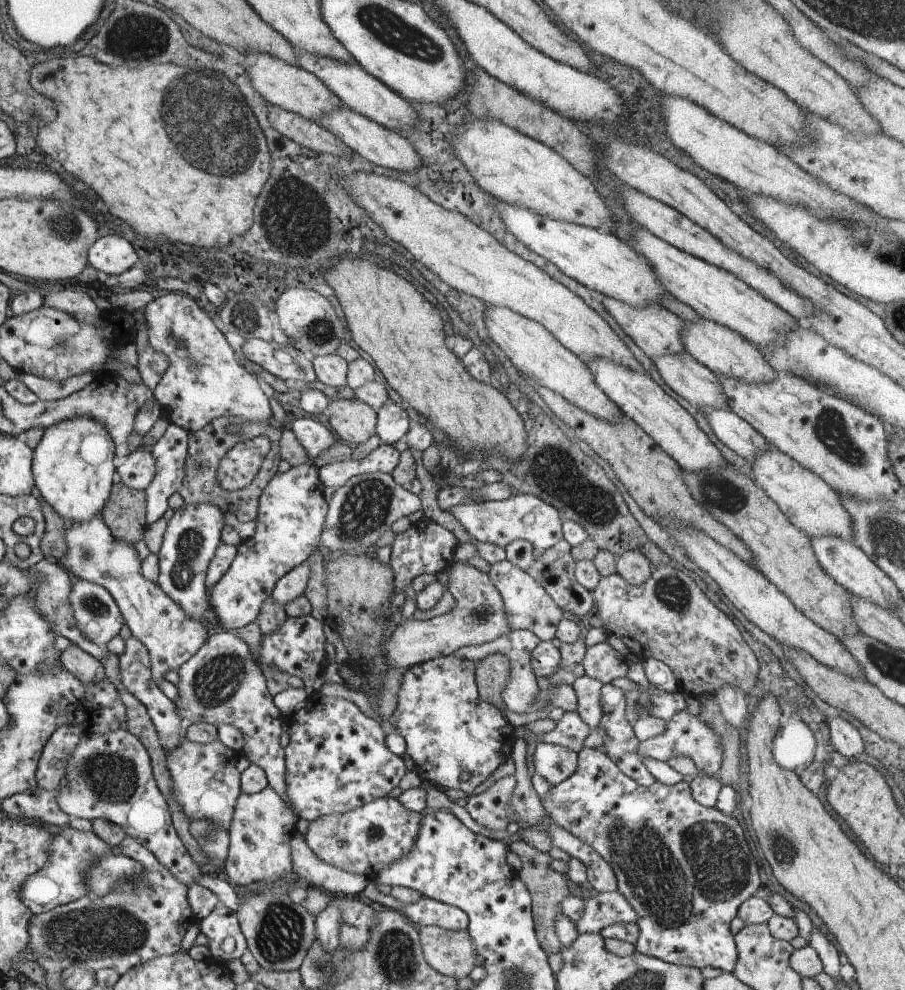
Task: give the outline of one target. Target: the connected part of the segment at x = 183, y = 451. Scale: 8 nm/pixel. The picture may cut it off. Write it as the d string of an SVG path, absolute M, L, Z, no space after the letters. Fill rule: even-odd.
M170 422L164 435L155 442L152 448L152 454L155 458L157 471L153 481L150 483L146 491L147 507L145 508L146 527L154 524L159 518L164 516L164 512L168 510L168 497L177 492L183 483L185 475L185 462L188 456L190 433L185 428L180 428L178 425Z

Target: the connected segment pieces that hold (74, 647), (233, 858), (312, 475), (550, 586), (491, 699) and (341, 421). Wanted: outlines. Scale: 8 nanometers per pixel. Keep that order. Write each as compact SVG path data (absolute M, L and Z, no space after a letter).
M71 643L65 651L60 652L60 664L83 683L97 683L106 678L104 667L97 657L82 650L76 643Z
M269 786L257 793L246 794L241 792L235 806L236 815L228 830L229 854L223 866L223 877L227 878L233 886L248 886L248 884L254 884L254 882L274 881L282 878L282 876L292 877L293 861L290 844L297 832L296 823L299 821L299 817L296 812L286 804L286 800L278 792Z
M308 463L304 465L298 465L297 467L292 467L288 472L285 473L278 472L270 479L270 482L266 485L266 488L262 491L262 494L259 498L259 513L256 520L257 530L255 535L252 538L245 539L244 542L237 546L237 558L233 560L233 564L229 570L225 572L224 578L222 578L217 586L212 590L213 593L211 595L212 598L210 599L210 604L212 606L213 617L218 618L218 620L214 620L215 622L222 624L224 628L235 630L245 627L247 624L256 621L259 618L259 614L261 612L262 606L264 606L265 600L272 596L277 582L284 578L284 576L290 571L292 571L294 567L304 563L308 556L310 556L310 554L312 554L312 552L319 546L321 542L322 531L325 530L325 518L329 510L329 504L326 500L326 496L324 495L325 487L326 486L324 486L321 480L320 470L318 470L314 464Z
M518 539L511 542L506 548L507 559L518 566L524 572L532 575L534 580L540 583L544 590L554 599L554 602L561 608L562 611L570 612L576 616L589 615L594 616L595 602L593 592L589 591L585 586L582 586L575 575L575 563L571 555L571 544L566 541L558 541L554 546L551 546L545 551L533 550L530 542Z
M493 653L478 660L475 681L479 692L479 699L493 704L502 714L508 709L502 700L502 693L506 688L510 673L510 659L502 653Z
M358 399L329 401L330 426L350 444L362 444L377 430L376 412L369 404Z

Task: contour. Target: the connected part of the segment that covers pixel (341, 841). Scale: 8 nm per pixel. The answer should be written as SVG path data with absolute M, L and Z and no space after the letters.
M397 795L385 796L343 815L329 814L310 821L303 836L326 864L377 881L380 872L410 852L420 836L421 818L421 813L407 809Z

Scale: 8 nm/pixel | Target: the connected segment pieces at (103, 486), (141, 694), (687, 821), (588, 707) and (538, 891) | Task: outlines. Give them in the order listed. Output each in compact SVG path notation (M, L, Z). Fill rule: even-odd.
M75 416L45 429L33 450L35 485L46 502L64 519L81 523L102 512L113 492L114 441L101 422L89 416Z
M134 637L128 638L128 640L125 640L125 643L125 651L119 656L119 675L121 683L135 699L138 699L147 707L148 714L155 724L163 747L166 752L171 754L180 742L180 739L184 739L184 737L180 735L181 718L177 713L173 700L170 700L162 690L160 690L157 682L153 679L153 674L151 673L151 658L149 657L149 652L145 644L140 642L140 639Z
M582 747L577 753L577 767L573 775L560 784L552 785L552 788L544 796L541 796L541 806L545 814L558 826L573 834L576 838L589 844L606 862L610 865L612 872L617 880L617 891L630 903L634 912L636 912L636 924L638 925L639 935L634 944L636 953L642 953L649 957L655 957L674 963L677 965L696 967L701 969L704 966L712 966L723 970L724 973L732 973L737 959L737 946L734 940L734 934L730 931L730 922L737 916L737 910L741 902L754 896L754 892L760 888L760 885L766 881L762 871L759 871L761 864L758 852L753 850L744 838L742 825L733 815L727 815L720 812L715 806L702 806L691 795L690 784L680 780L673 785L665 785L656 781L648 788L639 785L635 780L626 776L617 764L601 750Z
M584 673L572 685L577 696L576 712L586 722L590 730L598 729L603 717L603 710L600 704L603 682L586 676L586 673Z
M522 840L510 843L508 849L514 852L514 854L518 854L523 864L522 870L518 875L531 894L531 913L538 942L547 955L556 954L562 946L555 931L555 922L563 914L561 911L561 902L565 898L574 896L570 892L569 880L565 875L550 868L552 859L548 856L548 853L540 852Z

